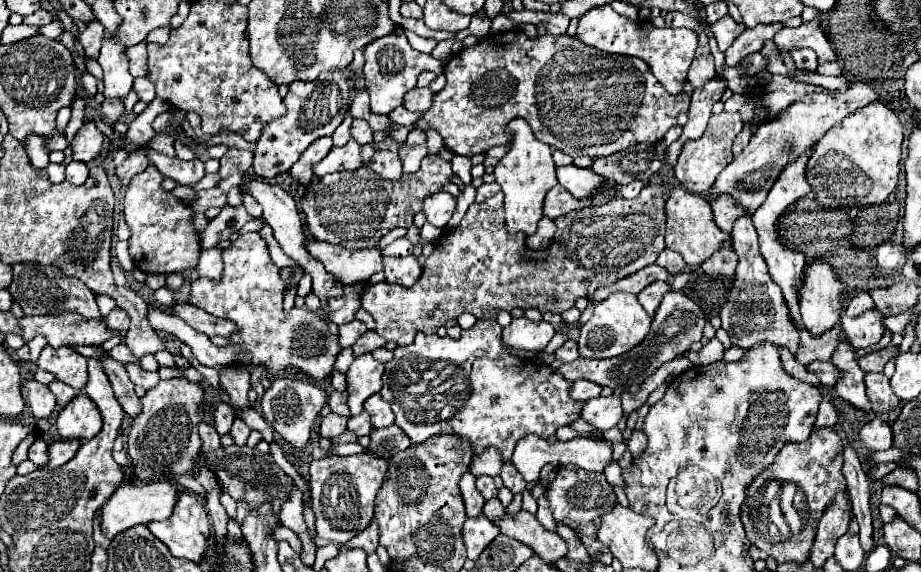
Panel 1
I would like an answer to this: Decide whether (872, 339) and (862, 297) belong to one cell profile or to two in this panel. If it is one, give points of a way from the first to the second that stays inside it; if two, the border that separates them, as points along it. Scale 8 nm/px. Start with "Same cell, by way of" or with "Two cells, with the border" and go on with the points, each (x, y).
Two cells, with the border (844, 313), (848, 315), (848, 317), (857, 317), (858, 315), (863, 315), (865, 312), (874, 309)

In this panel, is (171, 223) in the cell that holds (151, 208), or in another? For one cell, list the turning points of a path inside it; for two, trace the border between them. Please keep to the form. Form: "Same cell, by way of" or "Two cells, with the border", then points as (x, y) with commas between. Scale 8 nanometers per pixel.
Same cell, by way of (158, 216)

